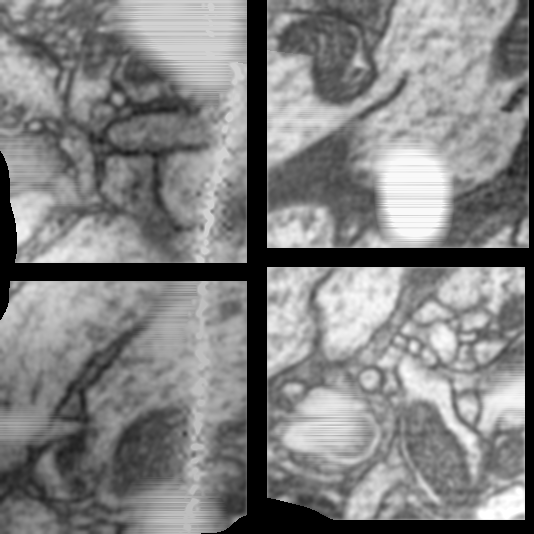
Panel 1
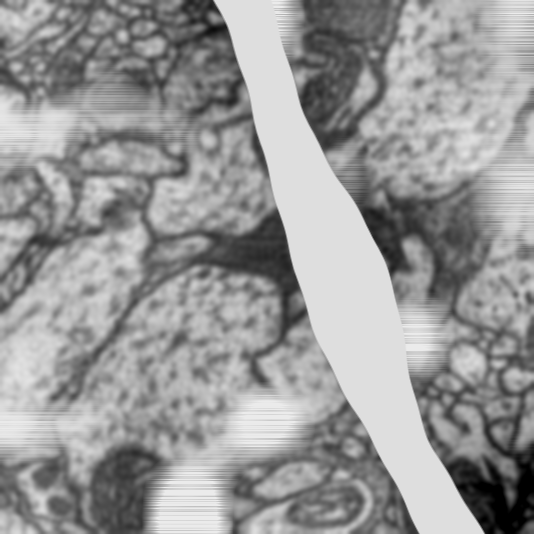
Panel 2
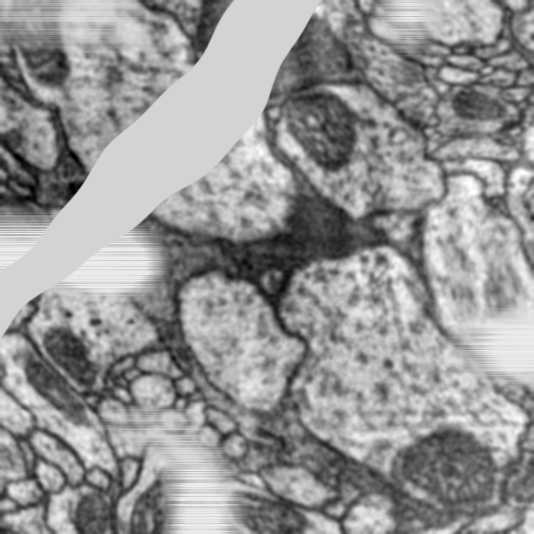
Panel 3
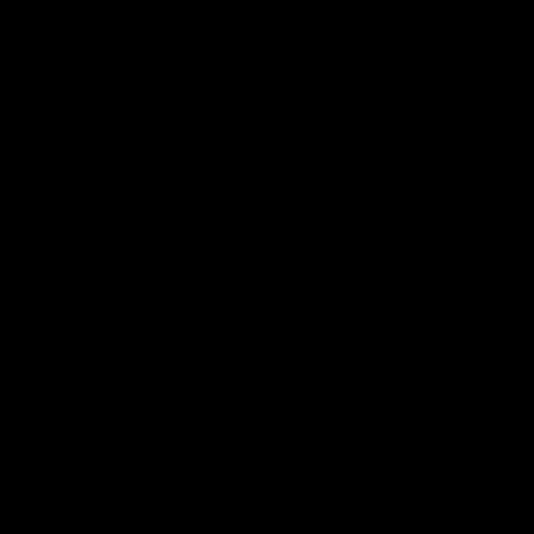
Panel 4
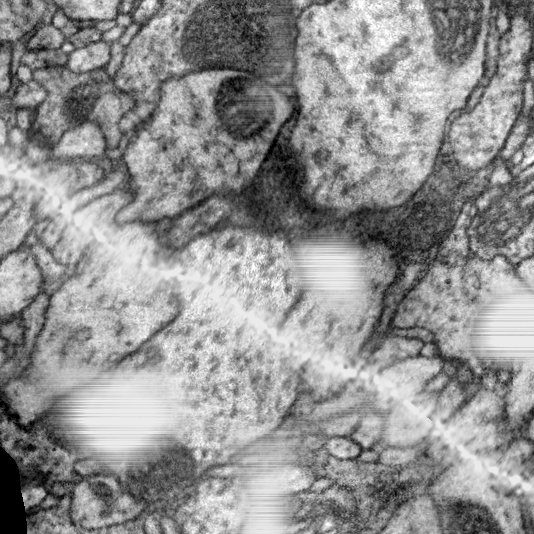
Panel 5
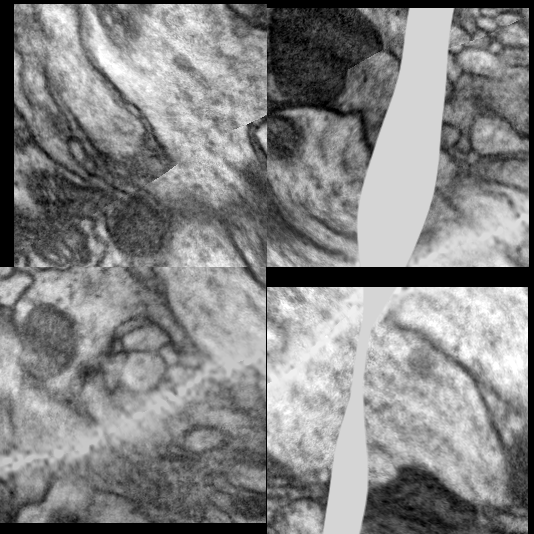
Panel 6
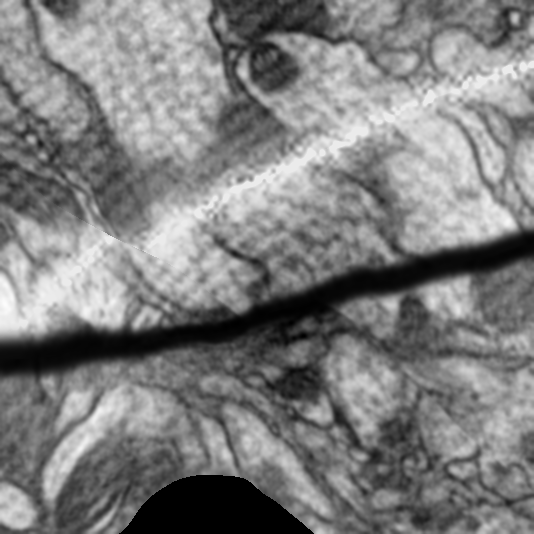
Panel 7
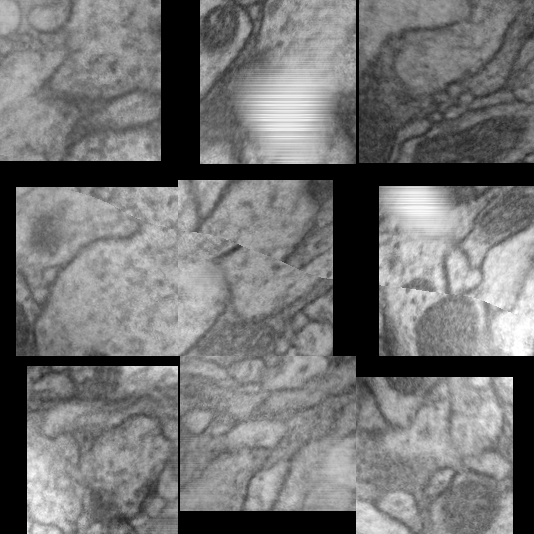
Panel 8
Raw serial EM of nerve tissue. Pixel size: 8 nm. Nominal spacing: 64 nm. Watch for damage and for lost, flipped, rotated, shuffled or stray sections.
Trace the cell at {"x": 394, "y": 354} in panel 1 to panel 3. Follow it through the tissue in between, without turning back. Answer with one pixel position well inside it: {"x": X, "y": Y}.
{"x": 217, "y": 419}

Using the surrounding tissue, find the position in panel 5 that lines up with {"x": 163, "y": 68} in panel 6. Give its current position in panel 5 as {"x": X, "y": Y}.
{"x": 419, "y": 63}

